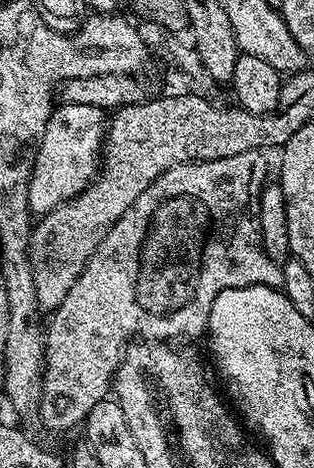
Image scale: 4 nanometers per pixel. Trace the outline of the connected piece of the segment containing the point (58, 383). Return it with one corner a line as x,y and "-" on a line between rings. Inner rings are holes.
249,149
244,151
244,155
232,155
228,159
216,159
215,161
199,161
192,165
174,165
168,171
164,171
164,175
160,175
160,179
156,179
147,189
140,195
140,199
136,199
136,203
132,203
132,207
128,207
128,211
124,211
124,215
120,215
120,219
116,219
109,231
104,235
104,239
96,247
94,254
88,259
88,263
84,267
84,271
80,275
80,279
76,279
76,283
72,283
72,291
68,291
68,295
64,295
64,303
60,303
58,309
53,310
52,316
54,317
50,321
50,326
47,324
44,329
44,336
46,339
46,366
42,368
42,394
38,399
38,407
36,410
37,416
42,416
42,425
46,429
74,429
83,424
88,415
88,411
92,411
92,407
96,407
96,403
107,400
108,394
112,389
112,382
114,379
114,373
118,370
118,362
122,360
124,350
127,348
129,339
133,333
139,333
139,338
145,339
150,343
170,343
175,339
173,337
202,337
206,332
206,324
208,323
208,315
212,311
212,303
216,299
216,295
220,291
225,289
231,289
232,287
248,287
249,285
267,285
273,289
279,288
282,283
282,266
275,263
266,252
262,250
262,235
258,227
258,199
262,195
262,187
267,184
268,177
266,177
266,157
265,152

